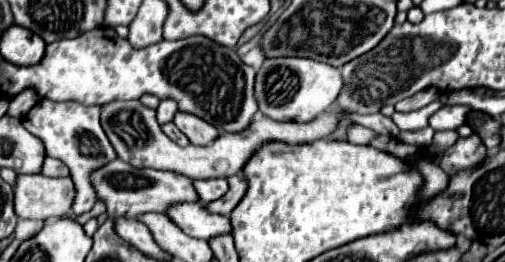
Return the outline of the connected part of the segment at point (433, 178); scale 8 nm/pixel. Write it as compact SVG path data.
M418 156L418 162L414 158L408 158L408 162L412 164L418 164L420 166L420 172L424 174L424 196L432 196L432 194L438 194L440 190L444 190L444 186L448 184L448 174L444 174L440 170L438 164L432 164L432 162L426 162L426 158L420 158Z

